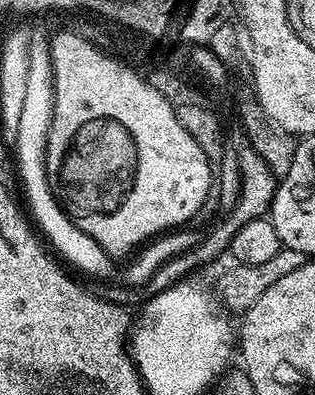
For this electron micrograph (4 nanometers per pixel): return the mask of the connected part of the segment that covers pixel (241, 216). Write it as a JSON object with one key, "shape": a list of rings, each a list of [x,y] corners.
{"shape":[[[265,159],[259,160],[259,167],[255,167],[255,185],[242,185],[242,194],[240,199],[231,210],[224,212],[219,218],[220,221],[212,227],[211,233],[203,233],[199,238],[199,242],[192,247],[187,253],[177,255],[173,259],[169,259],[169,263],[165,263],[161,267],[157,267],[157,271],[151,279],[144,285],[124,285],[122,283],[115,285],[107,285],[101,289],[101,295],[107,301],[118,302],[124,307],[138,306],[144,301],[148,301],[151,297],[161,295],[161,291],[165,291],[169,287],[173,287],[179,281],[186,281],[192,276],[194,269],[199,269],[202,265],[207,265],[210,261],[218,259],[222,253],[226,254],[233,243],[233,235],[237,235],[237,231],[241,231],[241,227],[245,227],[245,223],[253,223],[253,219],[261,219],[267,217],[271,212],[271,204],[275,198],[275,190],[277,188],[277,176],[270,169]]]}

